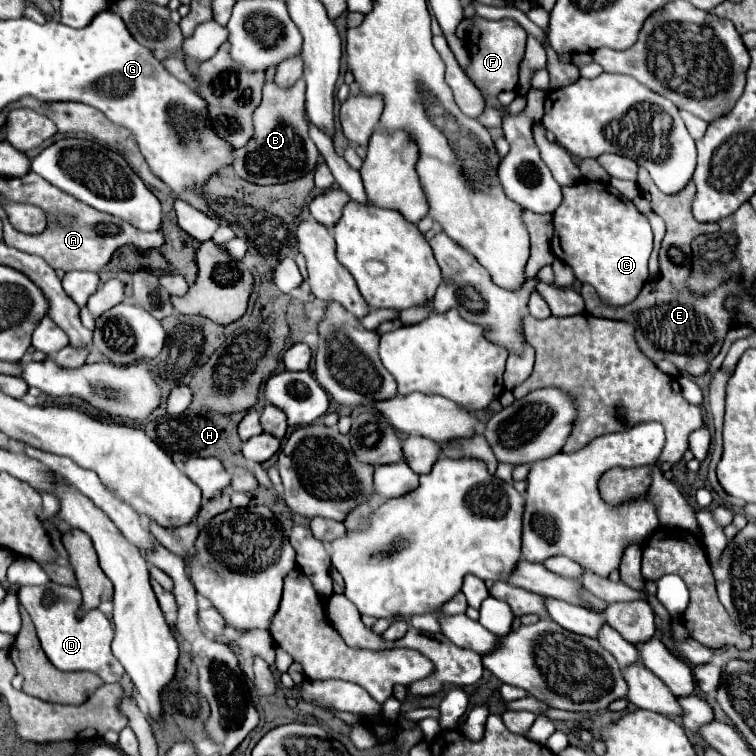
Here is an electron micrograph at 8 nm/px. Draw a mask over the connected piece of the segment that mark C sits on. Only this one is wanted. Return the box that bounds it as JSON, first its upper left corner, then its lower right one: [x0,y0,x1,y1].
[551,182,652,306]

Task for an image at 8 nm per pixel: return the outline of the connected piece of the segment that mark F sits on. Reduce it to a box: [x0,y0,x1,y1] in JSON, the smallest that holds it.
[464,18,526,96]

